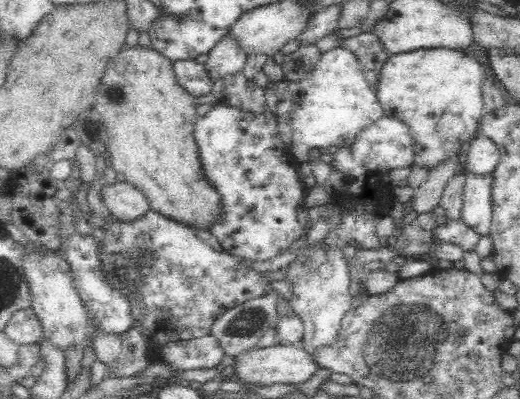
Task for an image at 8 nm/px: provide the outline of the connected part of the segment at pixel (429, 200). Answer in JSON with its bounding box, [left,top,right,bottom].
[407,157,459,215]

